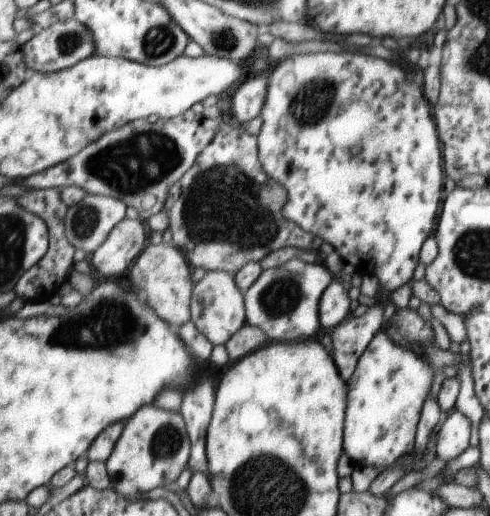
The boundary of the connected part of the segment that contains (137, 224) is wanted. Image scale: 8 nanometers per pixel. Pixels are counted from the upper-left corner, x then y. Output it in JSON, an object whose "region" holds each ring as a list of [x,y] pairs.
{"region":[[[123,218],[114,225],[106,240],[97,251],[88,255],[89,265],[97,269],[97,273],[107,279],[123,274],[133,263],[133,259],[141,255],[145,245],[145,229],[139,219]]]}

